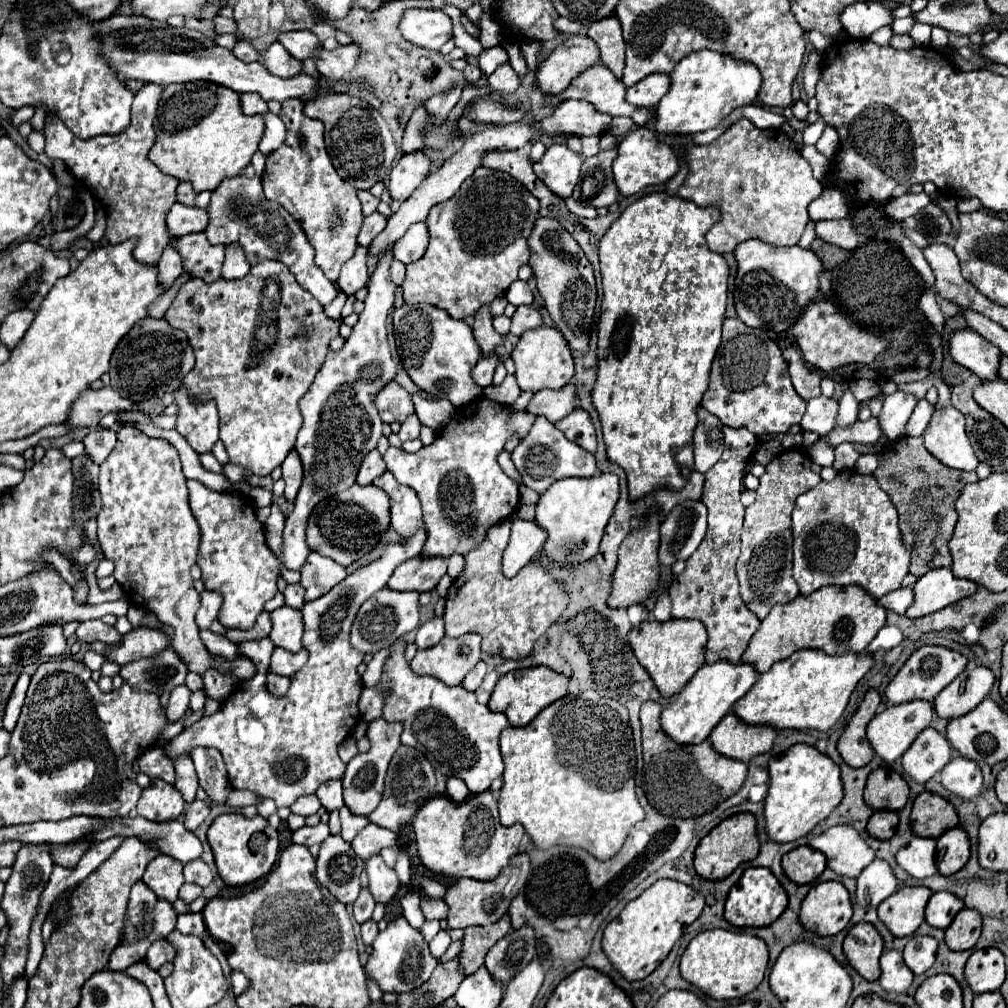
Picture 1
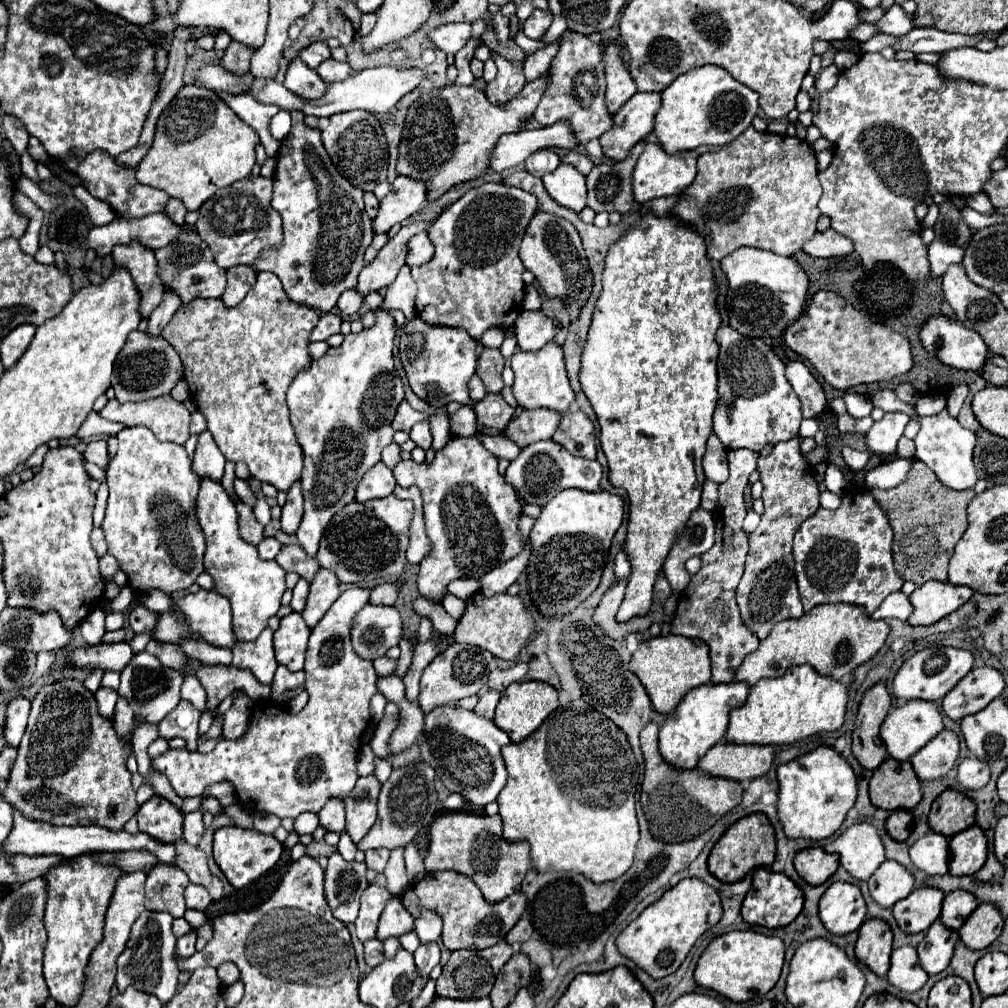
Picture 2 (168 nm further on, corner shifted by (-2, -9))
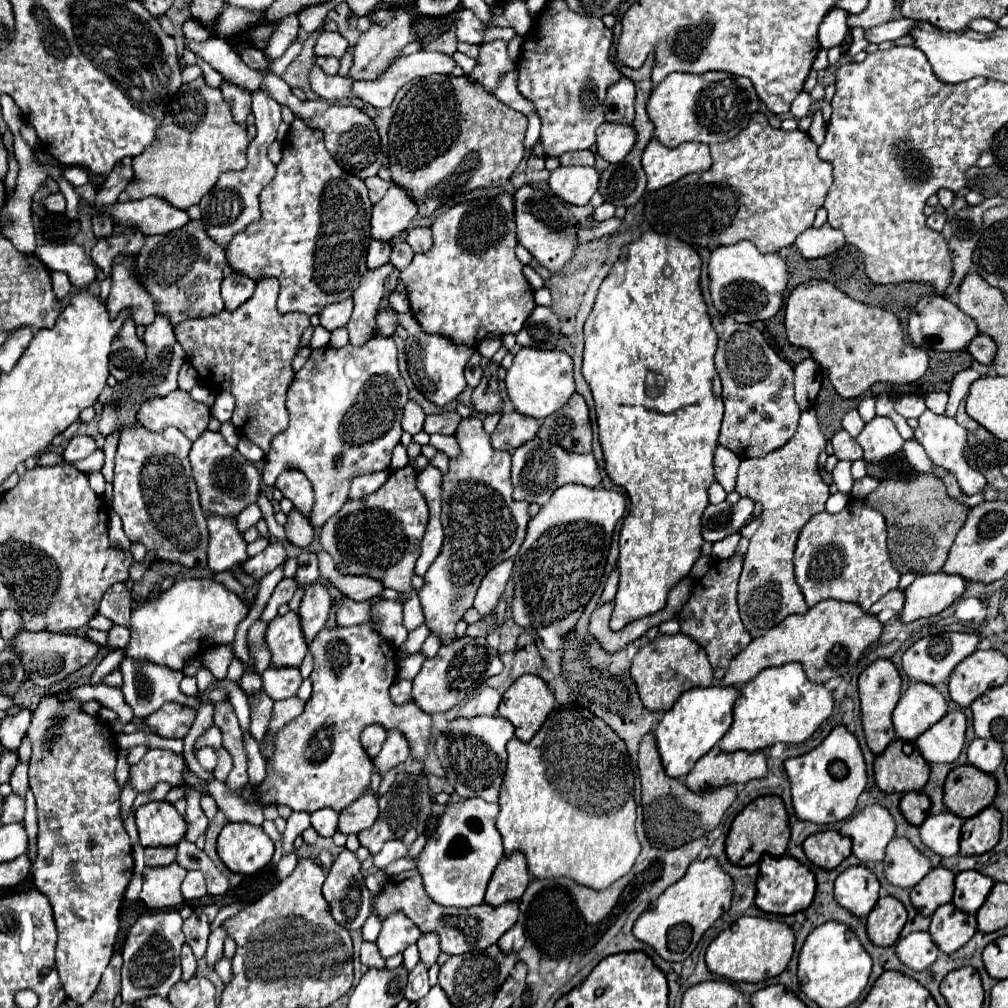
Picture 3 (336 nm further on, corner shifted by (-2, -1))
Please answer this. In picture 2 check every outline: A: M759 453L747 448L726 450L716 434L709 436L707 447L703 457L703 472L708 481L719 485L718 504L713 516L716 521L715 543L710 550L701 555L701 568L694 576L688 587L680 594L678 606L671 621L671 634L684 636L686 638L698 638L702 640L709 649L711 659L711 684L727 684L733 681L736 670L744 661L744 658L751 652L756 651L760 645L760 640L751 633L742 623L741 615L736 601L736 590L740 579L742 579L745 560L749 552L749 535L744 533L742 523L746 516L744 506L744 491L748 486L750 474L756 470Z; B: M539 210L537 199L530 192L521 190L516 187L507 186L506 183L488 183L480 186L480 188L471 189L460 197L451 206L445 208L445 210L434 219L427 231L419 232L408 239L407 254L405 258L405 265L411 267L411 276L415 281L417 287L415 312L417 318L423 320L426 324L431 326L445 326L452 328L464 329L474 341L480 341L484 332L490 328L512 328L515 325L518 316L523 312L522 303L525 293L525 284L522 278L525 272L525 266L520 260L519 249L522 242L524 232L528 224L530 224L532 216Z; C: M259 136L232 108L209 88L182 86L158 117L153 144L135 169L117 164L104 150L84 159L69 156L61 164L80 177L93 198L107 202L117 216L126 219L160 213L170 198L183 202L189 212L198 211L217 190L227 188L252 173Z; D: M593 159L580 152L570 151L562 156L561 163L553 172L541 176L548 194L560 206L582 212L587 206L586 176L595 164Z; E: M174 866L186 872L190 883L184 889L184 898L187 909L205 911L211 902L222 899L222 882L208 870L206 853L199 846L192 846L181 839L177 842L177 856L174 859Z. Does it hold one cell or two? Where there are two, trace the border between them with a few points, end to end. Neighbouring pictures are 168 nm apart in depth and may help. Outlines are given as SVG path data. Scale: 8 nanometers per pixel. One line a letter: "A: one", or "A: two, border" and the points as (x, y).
A: two, border (728, 450), (726, 455), (728, 476), (719, 485)
B: two, border (427, 231), (434, 249), (432, 256), (424, 263), (411, 268)
C: two, border (135, 169), (135, 178), (140, 183), (157, 187), (171, 197)
D: two, border (561, 163), (571, 164), (584, 177)
E: two, border (190, 883), (201, 885), (212, 901)

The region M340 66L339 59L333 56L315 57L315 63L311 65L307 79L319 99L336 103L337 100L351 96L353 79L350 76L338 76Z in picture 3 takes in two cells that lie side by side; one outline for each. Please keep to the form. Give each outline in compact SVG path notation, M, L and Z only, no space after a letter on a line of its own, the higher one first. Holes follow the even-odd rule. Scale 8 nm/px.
M333 56L315 57L315 64L318 64L318 67L322 68L329 75L338 74L338 68L341 66L339 59L333 58Z
M313 63L308 71L308 83L314 93L318 94L319 99L336 103L337 100L343 100L351 96L350 76L329 75Z

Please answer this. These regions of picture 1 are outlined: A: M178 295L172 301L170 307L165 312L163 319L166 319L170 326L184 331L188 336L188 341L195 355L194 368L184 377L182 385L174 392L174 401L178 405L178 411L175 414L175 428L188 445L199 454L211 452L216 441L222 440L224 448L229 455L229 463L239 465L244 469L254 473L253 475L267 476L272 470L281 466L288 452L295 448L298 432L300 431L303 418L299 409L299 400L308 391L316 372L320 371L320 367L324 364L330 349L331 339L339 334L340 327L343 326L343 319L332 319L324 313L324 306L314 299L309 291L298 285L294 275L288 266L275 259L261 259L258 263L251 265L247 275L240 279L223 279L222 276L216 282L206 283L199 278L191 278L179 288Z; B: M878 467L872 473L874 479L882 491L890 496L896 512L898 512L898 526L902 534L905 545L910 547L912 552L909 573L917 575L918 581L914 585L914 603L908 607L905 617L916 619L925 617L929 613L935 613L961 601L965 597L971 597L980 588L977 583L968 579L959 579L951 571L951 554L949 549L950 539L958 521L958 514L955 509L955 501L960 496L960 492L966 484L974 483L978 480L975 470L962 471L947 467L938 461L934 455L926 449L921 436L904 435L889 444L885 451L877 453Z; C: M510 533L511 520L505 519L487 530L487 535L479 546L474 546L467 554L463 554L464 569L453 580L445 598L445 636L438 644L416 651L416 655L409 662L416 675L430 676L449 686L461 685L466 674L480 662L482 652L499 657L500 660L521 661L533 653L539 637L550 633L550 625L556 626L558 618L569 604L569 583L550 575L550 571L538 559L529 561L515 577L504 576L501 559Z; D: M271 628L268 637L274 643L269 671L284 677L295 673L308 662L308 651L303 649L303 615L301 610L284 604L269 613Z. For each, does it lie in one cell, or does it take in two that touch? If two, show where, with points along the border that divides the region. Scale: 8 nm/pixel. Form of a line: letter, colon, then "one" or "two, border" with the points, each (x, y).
A: two, border (180, 386), (183, 386), (198, 398), (211, 398), (214, 401), (219, 416), (219, 439)
B: two, border (950, 568), (932, 568), (919, 578)
C: two, border (445, 636), (454, 637), (473, 631), (480, 637), (480, 649), (482, 651)
D: two, border (275, 647), (280, 646), (291, 652), (302, 649)

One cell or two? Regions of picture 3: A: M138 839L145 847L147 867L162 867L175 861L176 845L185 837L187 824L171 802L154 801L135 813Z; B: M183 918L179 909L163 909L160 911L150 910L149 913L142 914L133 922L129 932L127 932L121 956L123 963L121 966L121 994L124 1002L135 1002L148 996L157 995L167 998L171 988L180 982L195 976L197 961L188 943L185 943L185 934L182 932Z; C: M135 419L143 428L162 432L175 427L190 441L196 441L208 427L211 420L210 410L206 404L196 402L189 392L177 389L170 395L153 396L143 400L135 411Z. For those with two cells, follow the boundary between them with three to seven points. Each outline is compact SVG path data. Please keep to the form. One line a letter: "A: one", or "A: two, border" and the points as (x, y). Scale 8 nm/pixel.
A: two, border (175, 846), (158, 845), (145, 847)
B: two, border (184, 942), (180, 948), (180, 968), (183, 978)
C: one

